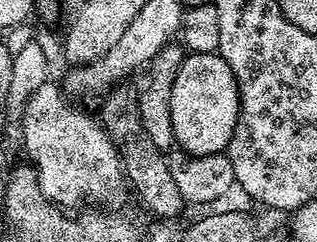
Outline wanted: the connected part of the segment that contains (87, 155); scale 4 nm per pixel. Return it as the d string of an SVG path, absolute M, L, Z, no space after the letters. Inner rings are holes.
M46 82L30 96L20 128L41 193L60 209L74 211L82 199L100 199L111 193L122 173L121 161L101 122L70 108L71 102L54 84Z

